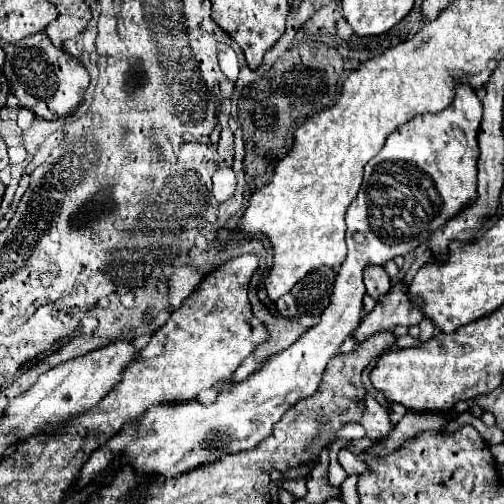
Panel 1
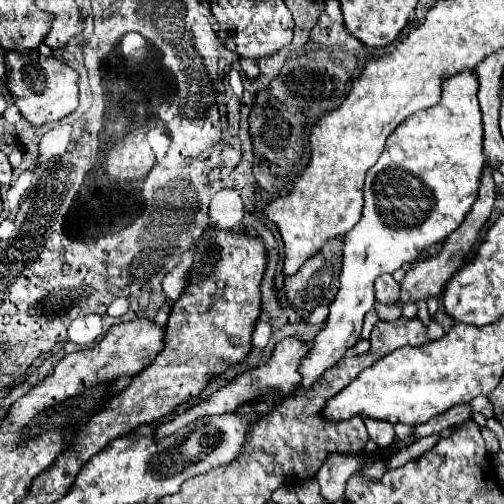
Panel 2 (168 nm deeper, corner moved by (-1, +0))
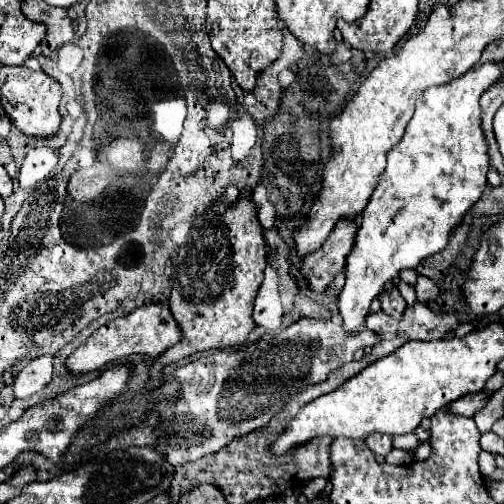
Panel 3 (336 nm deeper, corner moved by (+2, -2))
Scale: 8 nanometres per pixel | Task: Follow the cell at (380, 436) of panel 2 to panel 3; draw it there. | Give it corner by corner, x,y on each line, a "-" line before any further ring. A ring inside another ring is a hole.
372,434
368,436
366,440
368,448
374,452
374,454
388,454
392,450
392,436
380,436
380,434

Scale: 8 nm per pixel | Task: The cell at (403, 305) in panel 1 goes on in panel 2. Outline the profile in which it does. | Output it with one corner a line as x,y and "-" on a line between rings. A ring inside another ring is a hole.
485,164
483,168
483,174
481,174
481,186
479,186
479,196
477,196
477,202
473,204
473,208
467,212
467,218
461,222
461,226
451,232
445,242
441,244
439,252
435,256
429,256
429,258
423,258
419,262
415,262
411,266
411,270
405,274
403,282
401,282
401,296
399,296
399,306
403,306
405,302
413,302
417,304
419,300
427,300
431,296
439,296
443,292
443,286
447,284
447,280
461,268
467,252
471,250
471,246
475,244
483,224
487,222
489,214
491,214
491,208
493,208
493,202
495,202
495,182
493,182
493,172
489,168
489,164

